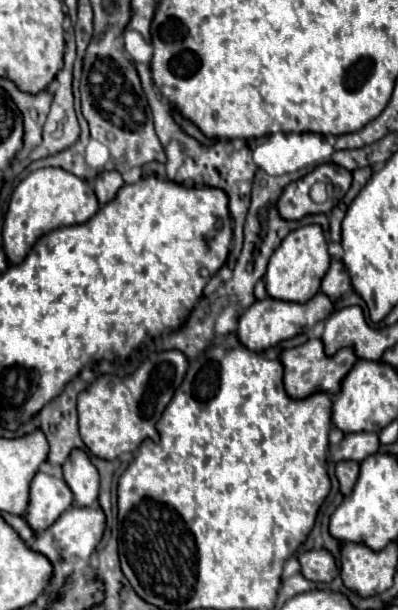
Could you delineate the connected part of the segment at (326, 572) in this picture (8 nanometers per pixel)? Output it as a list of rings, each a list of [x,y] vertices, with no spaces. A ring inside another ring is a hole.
[[[310,550],[310,552],[302,552],[298,556],[298,562],[302,566],[302,576],[310,582],[322,582],[322,584],[330,584],[334,580],[334,576],[338,574],[336,562],[332,558],[330,552],[326,550]]]

